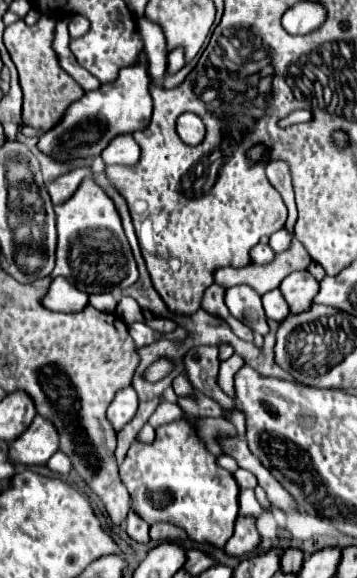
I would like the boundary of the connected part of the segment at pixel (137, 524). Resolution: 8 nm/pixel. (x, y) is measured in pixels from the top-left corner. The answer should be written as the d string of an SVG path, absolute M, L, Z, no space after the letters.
M129 511L129 515L127 515L125 533L129 535L129 539L133 539L137 543L149 543L149 525L145 521L141 521L133 511Z

